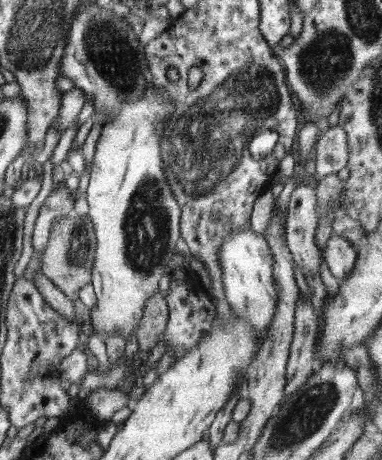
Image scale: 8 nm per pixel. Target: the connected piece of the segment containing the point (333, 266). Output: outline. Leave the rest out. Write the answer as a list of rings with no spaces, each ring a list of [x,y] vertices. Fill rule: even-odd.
[[[342,235],[330,236],[324,249],[324,260],[330,272],[341,283],[351,272],[356,263],[356,249]]]

